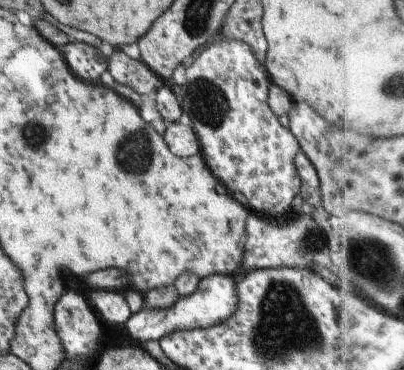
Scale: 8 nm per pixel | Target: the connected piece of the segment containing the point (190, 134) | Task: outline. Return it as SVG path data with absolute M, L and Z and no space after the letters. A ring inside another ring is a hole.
M185 120L169 124L163 138L169 150L173 150L173 154L179 157L187 158L201 154L199 137L191 124Z

